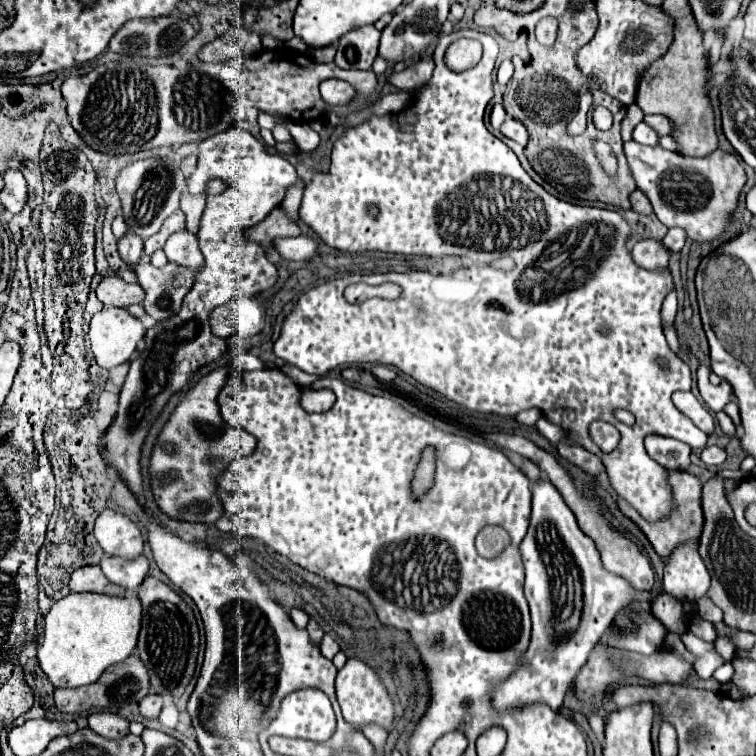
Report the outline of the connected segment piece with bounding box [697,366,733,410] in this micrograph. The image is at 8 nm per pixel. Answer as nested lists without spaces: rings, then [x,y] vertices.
[[[707,366],[697,368],[697,384],[699,384],[701,398],[707,402],[707,406],[711,410],[723,410],[723,406],[729,402],[729,396],[733,394],[733,390],[731,390],[731,386],[727,382],[721,382],[719,386],[713,386],[709,382]]]

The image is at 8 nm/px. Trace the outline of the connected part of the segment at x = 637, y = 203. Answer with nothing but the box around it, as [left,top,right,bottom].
[631,190,653,214]

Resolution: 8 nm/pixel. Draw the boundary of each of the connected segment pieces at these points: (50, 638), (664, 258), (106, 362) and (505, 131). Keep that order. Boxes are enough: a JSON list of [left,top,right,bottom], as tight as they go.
[[39,594,141,688],[631,240,669,272],[89,308,143,370],[501,118,527,146]]

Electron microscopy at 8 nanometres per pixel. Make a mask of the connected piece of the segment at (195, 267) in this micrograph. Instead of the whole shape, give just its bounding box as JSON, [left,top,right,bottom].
[163,230,203,274]

